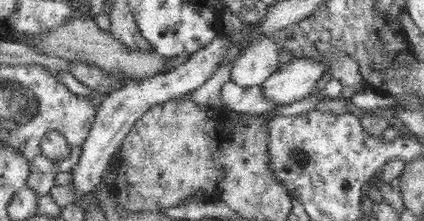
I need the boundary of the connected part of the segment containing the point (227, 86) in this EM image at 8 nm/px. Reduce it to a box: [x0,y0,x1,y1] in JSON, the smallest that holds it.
[221,80,280,115]

